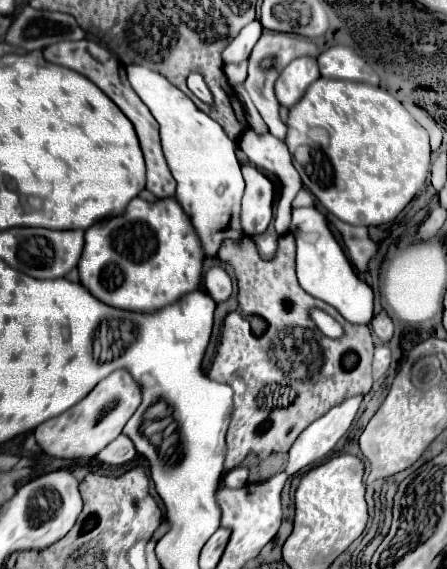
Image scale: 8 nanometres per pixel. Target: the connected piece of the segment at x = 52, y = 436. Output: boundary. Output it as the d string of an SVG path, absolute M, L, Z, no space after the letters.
M115 370L103 378L81 402L73 408L43 422L35 428L35 438L45 454L55 458L95 458L109 442L113 442L121 432L127 420L135 414L141 404L141 388L129 376L129 372Z

